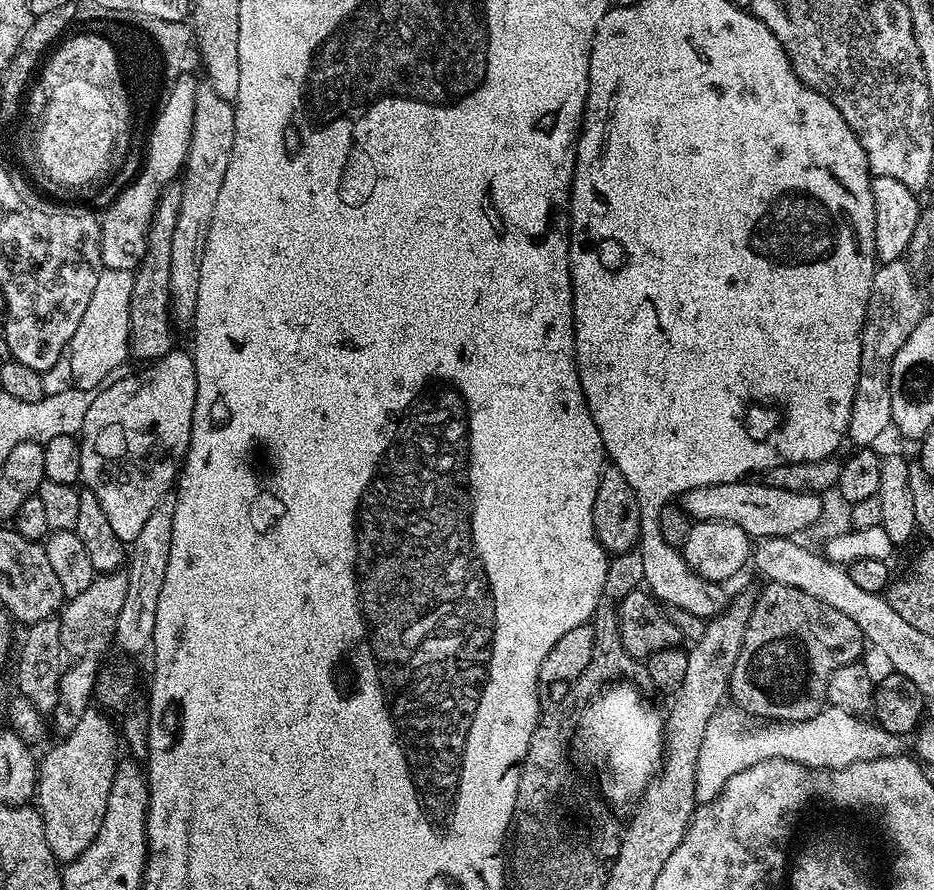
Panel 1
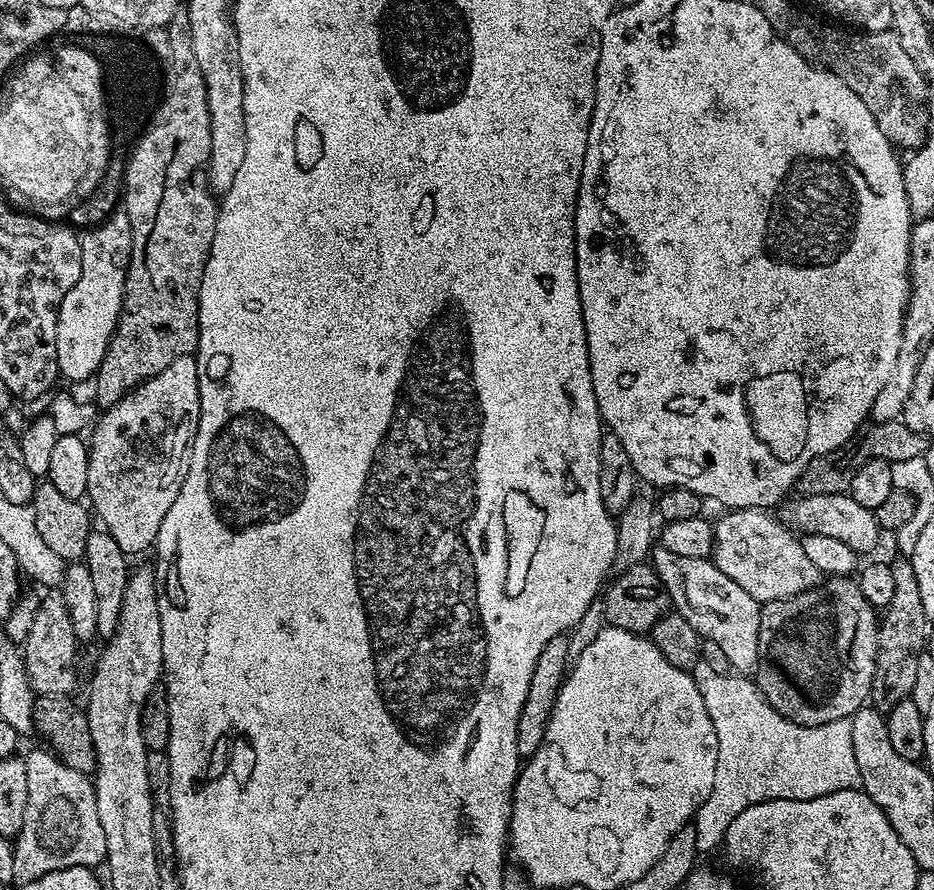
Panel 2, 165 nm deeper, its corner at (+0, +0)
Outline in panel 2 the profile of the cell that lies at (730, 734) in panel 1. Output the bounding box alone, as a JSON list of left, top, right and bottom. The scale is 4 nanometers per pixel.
[690,659,862,854]

